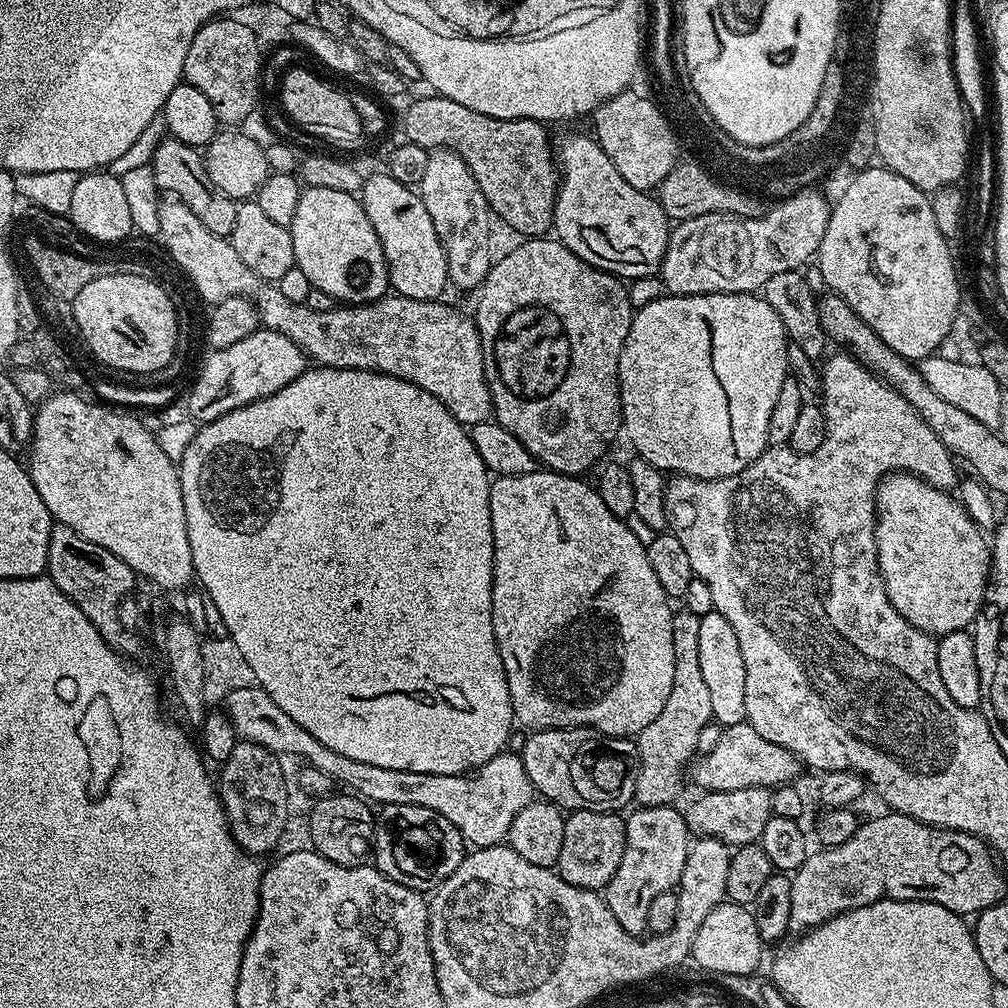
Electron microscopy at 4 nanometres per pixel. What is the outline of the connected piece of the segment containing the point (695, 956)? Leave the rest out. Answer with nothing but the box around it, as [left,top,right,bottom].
[691,902,766,975]

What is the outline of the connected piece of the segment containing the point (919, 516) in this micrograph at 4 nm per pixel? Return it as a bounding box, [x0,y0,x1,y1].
[876,472,992,638]

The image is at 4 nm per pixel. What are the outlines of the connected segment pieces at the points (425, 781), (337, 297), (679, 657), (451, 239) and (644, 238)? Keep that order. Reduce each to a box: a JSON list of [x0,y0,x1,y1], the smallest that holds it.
[[222,686,534,848],[291,187,389,306],[635,610,713,808],[418,147,494,289],[552,135,670,281]]

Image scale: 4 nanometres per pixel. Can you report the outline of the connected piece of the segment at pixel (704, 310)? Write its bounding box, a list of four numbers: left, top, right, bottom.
[620,292,789,480]

